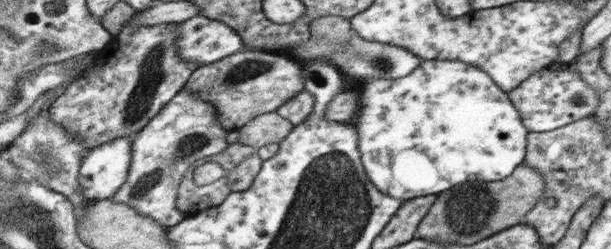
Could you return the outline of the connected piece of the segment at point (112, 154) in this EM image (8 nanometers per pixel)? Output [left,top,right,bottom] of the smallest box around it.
[81,137,133,203]

